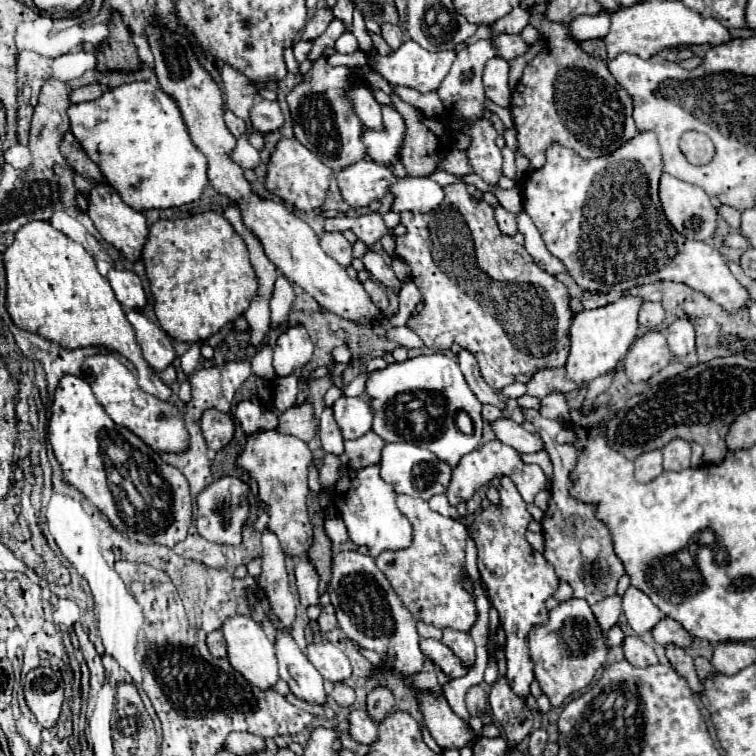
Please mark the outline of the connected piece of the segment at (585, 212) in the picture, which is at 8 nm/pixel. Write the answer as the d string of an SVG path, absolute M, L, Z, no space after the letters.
M639 132L611 154L597 158L581 158L575 150L553 142L547 148L547 160L541 168L523 180L523 208L537 226L547 250L559 258L569 276L587 292L625 292L655 280L683 282L729 312L743 308L747 290L733 278L721 254L707 242L681 236L665 218L659 202L659 178L663 174L663 158L653 132Z

